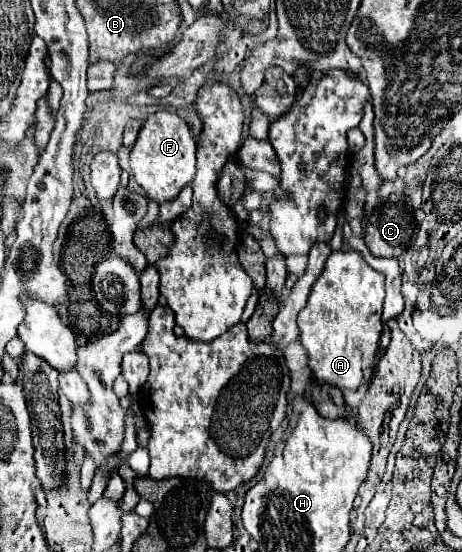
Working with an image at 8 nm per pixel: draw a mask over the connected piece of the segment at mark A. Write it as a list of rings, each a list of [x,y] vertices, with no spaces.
[[[357,250],[333,252],[325,264],[323,274],[311,288],[307,306],[299,312],[297,324],[301,330],[301,344],[309,356],[309,368],[317,384],[337,386],[339,390],[359,390],[371,382],[375,366],[379,362],[379,342],[381,342],[381,312],[385,298],[385,276],[373,270]]]

